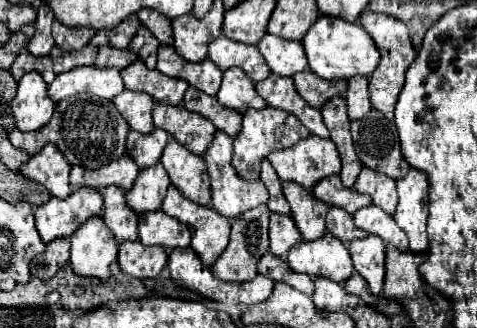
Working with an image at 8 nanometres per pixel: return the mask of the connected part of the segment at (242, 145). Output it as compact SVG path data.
M265 106L263 110L255 110L255 108L247 108L243 114L243 128L241 132L235 136L235 150L233 150L233 166L239 172L239 176L243 176L245 180L253 180L259 178L259 168L261 168L261 160L271 152L271 150L281 150L287 146L293 146L295 142L299 142L301 138L305 138L309 134L309 130L299 122L297 116L291 116L285 110L279 108L271 108Z

